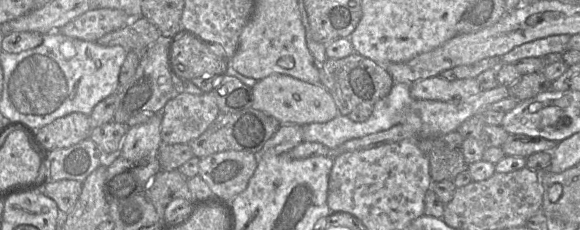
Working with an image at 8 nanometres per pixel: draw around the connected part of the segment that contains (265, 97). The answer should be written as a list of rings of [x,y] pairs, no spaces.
[[[282,74],[265,77],[252,87],[253,105],[255,108],[278,120],[281,124],[325,123],[334,119],[339,110],[325,87],[313,85],[297,78]]]

